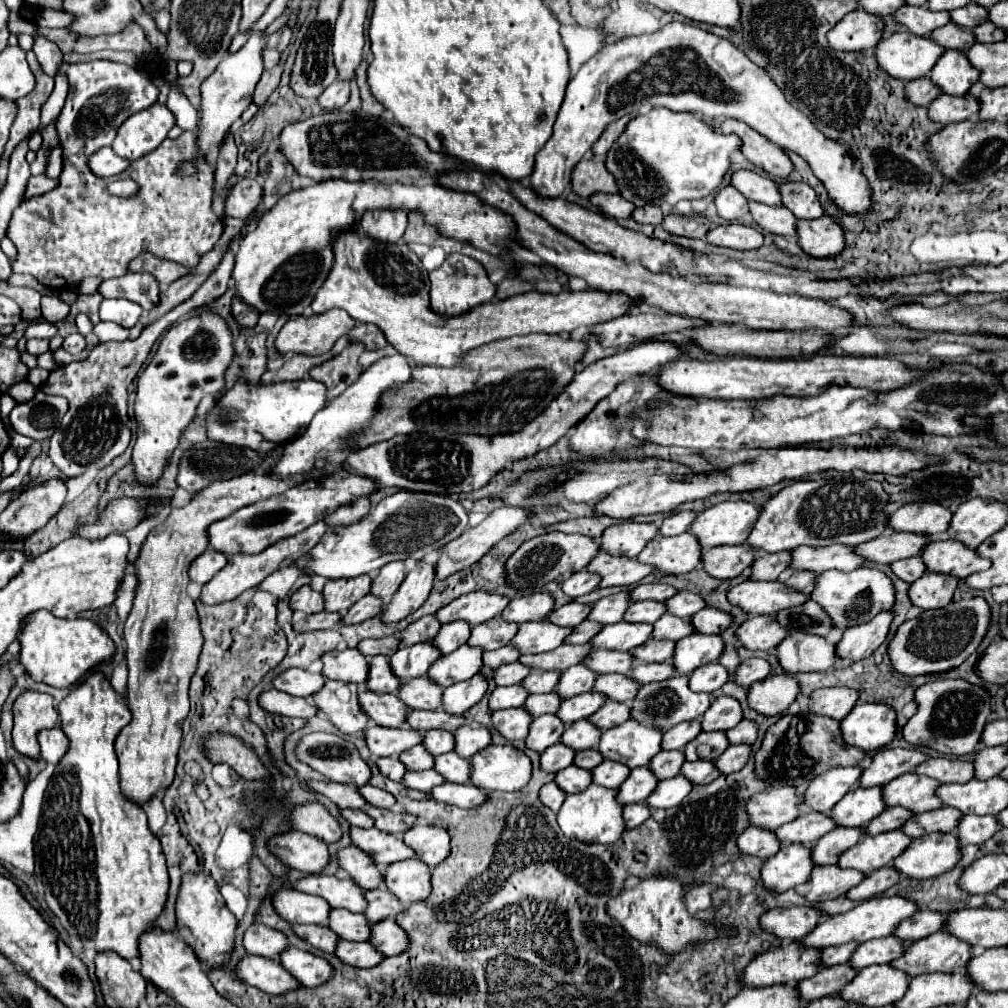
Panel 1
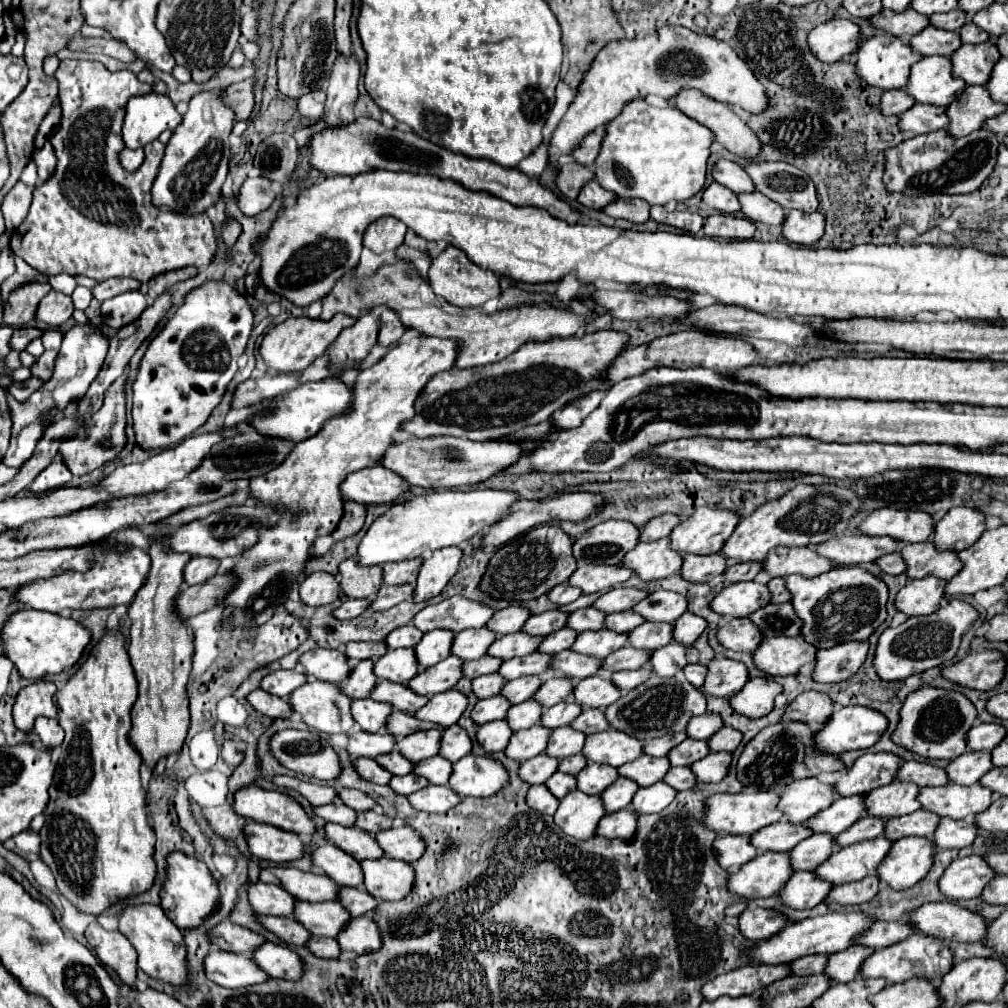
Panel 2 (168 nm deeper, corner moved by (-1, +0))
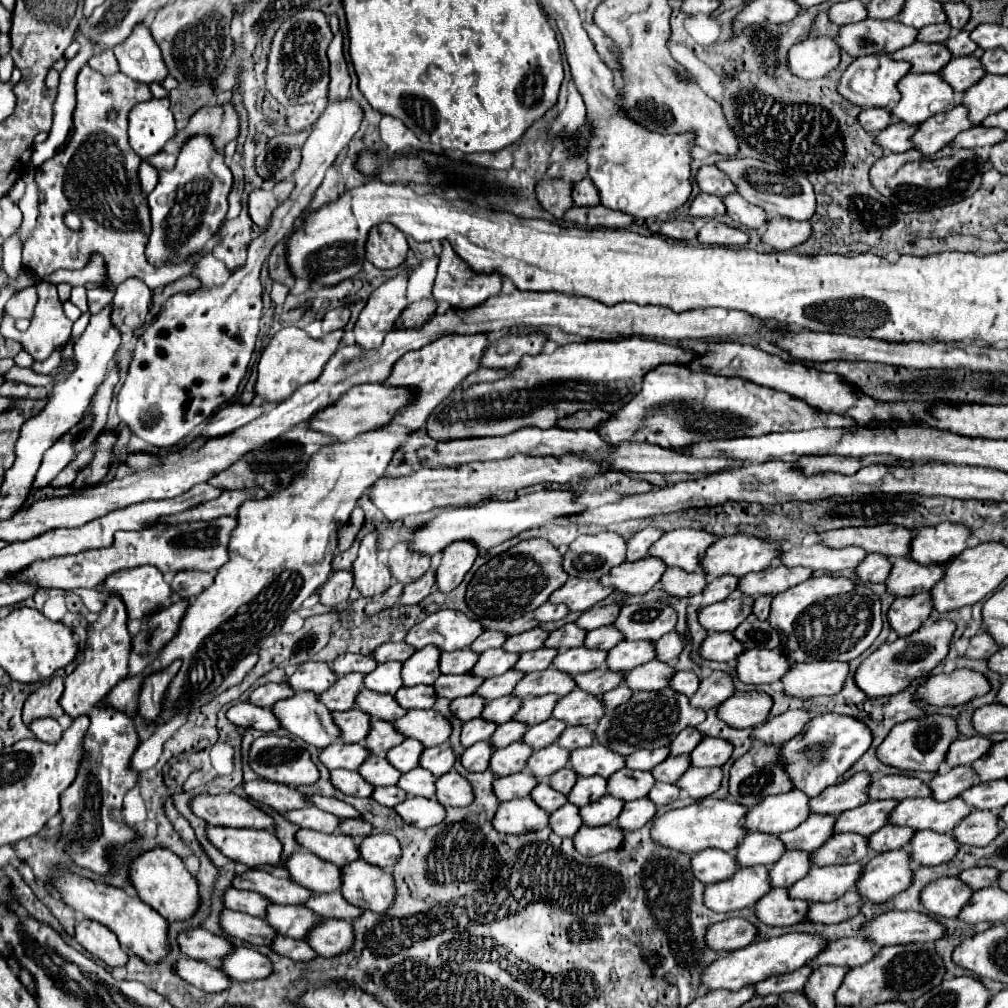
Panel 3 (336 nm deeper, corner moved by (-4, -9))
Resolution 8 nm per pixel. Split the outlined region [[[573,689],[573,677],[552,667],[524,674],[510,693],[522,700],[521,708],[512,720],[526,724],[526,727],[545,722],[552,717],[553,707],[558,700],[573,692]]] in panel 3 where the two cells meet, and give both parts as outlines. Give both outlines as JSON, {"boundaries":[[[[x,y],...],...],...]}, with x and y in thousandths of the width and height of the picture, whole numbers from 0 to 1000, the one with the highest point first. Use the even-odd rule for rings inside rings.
{"boundaries":[[[[546,662],[533,668],[520,669],[506,689],[520,694],[524,691],[550,688],[555,693],[570,684],[568,672]]],[[[550,688],[540,690],[524,691],[517,696],[517,702],[509,709],[508,714],[522,718],[522,721],[541,716],[548,711],[549,701],[554,696],[555,691]]]]}

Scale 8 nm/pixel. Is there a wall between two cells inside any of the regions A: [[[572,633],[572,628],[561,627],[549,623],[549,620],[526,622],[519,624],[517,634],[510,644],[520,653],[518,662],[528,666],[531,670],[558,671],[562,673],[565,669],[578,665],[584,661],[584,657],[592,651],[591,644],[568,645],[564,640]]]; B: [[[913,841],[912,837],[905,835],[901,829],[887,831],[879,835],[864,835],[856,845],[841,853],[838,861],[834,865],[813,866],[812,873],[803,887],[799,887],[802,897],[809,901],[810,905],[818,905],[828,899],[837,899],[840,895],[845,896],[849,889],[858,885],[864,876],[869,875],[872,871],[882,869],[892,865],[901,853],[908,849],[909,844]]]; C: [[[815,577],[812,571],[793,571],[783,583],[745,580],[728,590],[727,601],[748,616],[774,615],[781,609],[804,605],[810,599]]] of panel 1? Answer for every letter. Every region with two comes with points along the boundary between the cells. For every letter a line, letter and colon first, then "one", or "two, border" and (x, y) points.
A: two, border (563, 644), (550, 651), (520, 654)
B: two, border (835, 864), (842, 868), (856, 869), (863, 876)
C: two, border (783, 583), (796, 590), (809, 596)

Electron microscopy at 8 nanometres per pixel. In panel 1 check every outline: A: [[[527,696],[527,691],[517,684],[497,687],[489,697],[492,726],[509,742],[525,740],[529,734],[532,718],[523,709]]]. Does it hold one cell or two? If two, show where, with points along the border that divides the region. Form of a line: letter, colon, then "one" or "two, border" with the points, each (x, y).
A: two, border (522, 707), (503, 708), (492, 712)

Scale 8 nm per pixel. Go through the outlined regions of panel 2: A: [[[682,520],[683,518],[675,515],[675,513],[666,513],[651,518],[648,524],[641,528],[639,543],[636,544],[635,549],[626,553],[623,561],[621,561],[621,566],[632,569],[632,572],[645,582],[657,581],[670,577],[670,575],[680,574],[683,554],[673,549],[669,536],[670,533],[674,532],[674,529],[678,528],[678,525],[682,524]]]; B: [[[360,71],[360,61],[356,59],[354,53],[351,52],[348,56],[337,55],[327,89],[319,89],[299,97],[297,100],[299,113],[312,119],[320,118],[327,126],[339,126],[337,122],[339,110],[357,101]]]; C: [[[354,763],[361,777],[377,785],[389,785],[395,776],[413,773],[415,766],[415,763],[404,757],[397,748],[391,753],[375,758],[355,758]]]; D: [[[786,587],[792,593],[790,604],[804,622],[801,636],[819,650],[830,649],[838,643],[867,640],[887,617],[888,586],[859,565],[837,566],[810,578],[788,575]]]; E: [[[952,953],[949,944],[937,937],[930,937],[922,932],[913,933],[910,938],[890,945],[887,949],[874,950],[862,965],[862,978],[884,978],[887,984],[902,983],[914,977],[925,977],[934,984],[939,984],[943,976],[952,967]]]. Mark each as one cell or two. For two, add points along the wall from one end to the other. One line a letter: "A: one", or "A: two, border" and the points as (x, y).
A: two, border (668, 537), (663, 536), (654, 540), (639, 542)
B: two, border (325, 90), (326, 98), (321, 119)
C: two, border (375, 757), (385, 767), (395, 775)
D: one
E: one

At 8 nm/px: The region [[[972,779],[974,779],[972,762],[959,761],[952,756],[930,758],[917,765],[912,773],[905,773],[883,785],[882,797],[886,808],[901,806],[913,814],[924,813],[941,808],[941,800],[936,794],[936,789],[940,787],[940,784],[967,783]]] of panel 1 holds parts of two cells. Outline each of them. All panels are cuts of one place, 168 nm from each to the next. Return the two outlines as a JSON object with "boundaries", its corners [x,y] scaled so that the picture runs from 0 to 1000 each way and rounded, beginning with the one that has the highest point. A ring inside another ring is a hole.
{"boundaries":[[[[935,750],[919,753],[910,759],[906,768],[922,771],[932,778],[959,777],[966,773],[966,762],[962,755],[951,755],[944,750]]],[[[898,767],[875,780],[877,799],[894,800],[906,808],[932,803],[934,794],[930,792],[931,775],[905,767]]]]}

